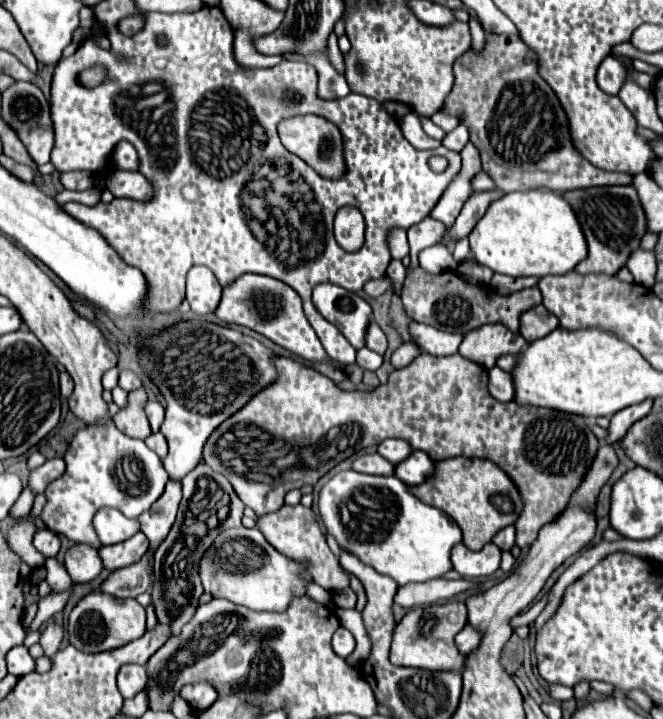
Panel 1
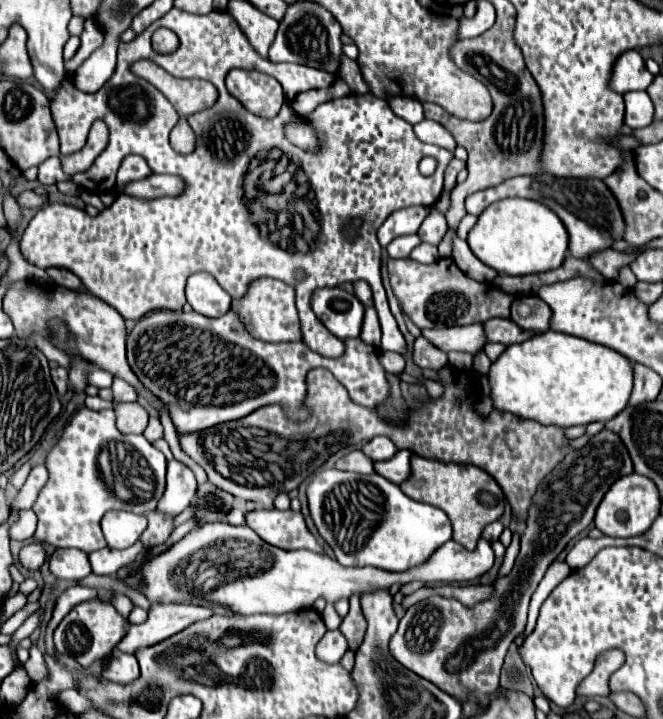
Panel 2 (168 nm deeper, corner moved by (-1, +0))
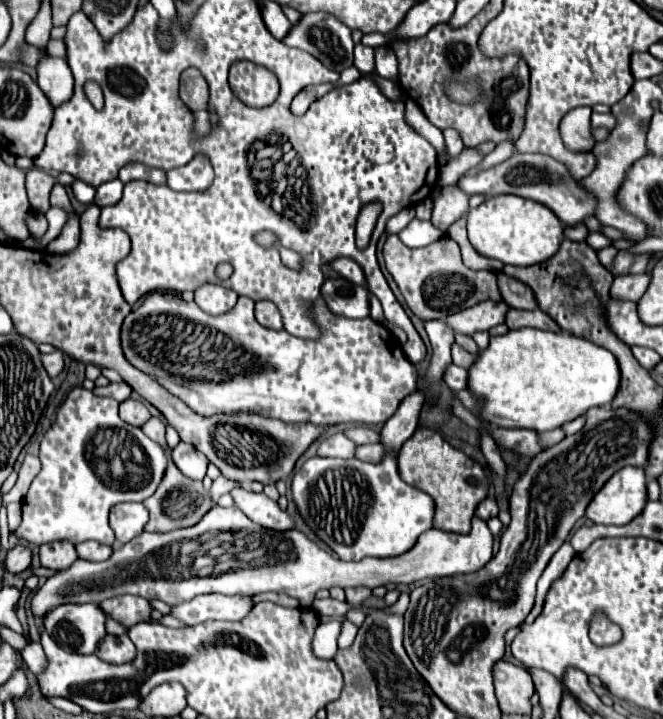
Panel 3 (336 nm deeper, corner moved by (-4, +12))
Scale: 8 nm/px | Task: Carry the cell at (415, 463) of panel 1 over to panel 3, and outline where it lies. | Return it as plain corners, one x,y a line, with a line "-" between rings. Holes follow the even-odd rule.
364,444
364,446
356,448
354,456
364,462
378,462
384,456
384,448
382,448
382,444

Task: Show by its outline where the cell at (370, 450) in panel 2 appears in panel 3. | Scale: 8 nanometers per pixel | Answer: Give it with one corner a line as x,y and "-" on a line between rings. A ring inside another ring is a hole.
352,426
344,430
344,434
354,442
354,444
372,444
378,442
378,432
374,432
368,426

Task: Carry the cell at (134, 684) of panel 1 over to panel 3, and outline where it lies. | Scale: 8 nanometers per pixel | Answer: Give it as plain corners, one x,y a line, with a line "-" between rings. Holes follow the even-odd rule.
106,634
94,654
108,664
126,664
126,662
134,660
136,648
134,648
132,640
128,638
128,634
122,634
122,636

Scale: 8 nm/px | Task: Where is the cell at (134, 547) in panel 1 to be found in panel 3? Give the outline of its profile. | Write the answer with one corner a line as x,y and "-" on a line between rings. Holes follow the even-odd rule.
90,540
90,542
80,542
80,544
76,544
76,552
78,552
78,558
82,558
82,560
100,562
100,560
110,558
112,548
110,548
110,546
102,546
102,544

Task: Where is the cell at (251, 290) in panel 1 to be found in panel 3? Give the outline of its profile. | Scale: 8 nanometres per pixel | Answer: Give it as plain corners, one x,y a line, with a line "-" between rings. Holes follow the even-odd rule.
270,300
256,302
256,320
266,328
274,328
274,330
282,328
282,316
280,316
276,304

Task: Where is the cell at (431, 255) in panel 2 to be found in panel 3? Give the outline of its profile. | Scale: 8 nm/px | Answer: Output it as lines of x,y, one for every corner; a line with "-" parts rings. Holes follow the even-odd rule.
414,218
398,236
406,246
420,248
420,246
432,244
434,240
440,240
444,236
444,232
438,232
438,228
434,228
434,224
428,220

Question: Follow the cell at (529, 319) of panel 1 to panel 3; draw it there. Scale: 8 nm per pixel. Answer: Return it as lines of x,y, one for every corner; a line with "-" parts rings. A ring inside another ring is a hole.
498,272
498,288
500,288
502,300
510,308
522,308
522,310
538,308
538,302
534,300
534,294
530,292
530,288
526,288
526,284
506,276
504,272

